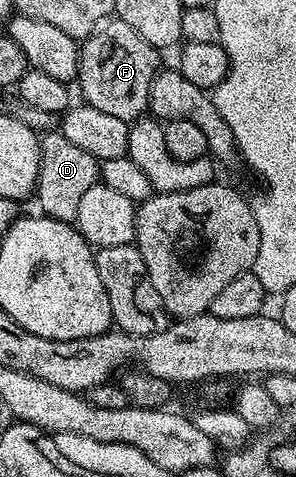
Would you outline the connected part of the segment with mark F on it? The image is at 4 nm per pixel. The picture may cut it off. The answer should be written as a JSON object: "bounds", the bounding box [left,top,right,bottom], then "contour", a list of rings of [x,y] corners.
{"bounds":[75,17,159,124],"contour":[[[119,17],[102,22],[88,38],[80,43],[80,47],[81,59],[75,82],[76,85],[81,85],[81,94],[85,97],[82,99],[88,105],[99,108],[99,112],[107,112],[110,116],[115,116],[118,120],[130,124],[136,123],[136,118],[141,113],[144,115],[149,108],[151,84],[159,69],[157,49],[151,44],[147,44],[147,40],[143,40],[139,36],[139,32],[135,32],[135,28],[131,28],[131,24],[127,24]]]}

